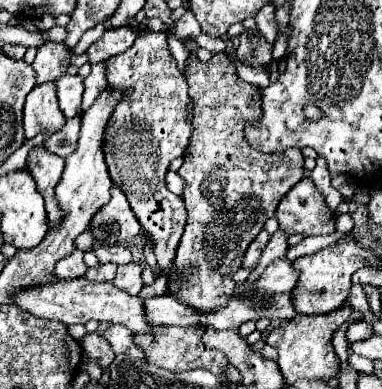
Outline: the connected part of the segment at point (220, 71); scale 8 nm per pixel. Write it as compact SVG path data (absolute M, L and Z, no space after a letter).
M225 52L213 54L209 62L201 62L191 56L185 78L189 84L189 96L195 100L195 130L183 156L185 162L179 168L179 174L187 182L183 200L189 218L177 246L175 260L167 274L167 288L175 300L181 300L181 304L189 304L189 308L197 312L217 312L217 308L223 308L229 302L229 296L233 296L233 272L241 268L247 246L263 230L265 220L275 214L277 204L289 192L289 188L293 188L303 178L305 168L299 148L287 148L285 152L271 154L249 148L249 142L245 140L245 124L261 116L261 88L243 82Z

